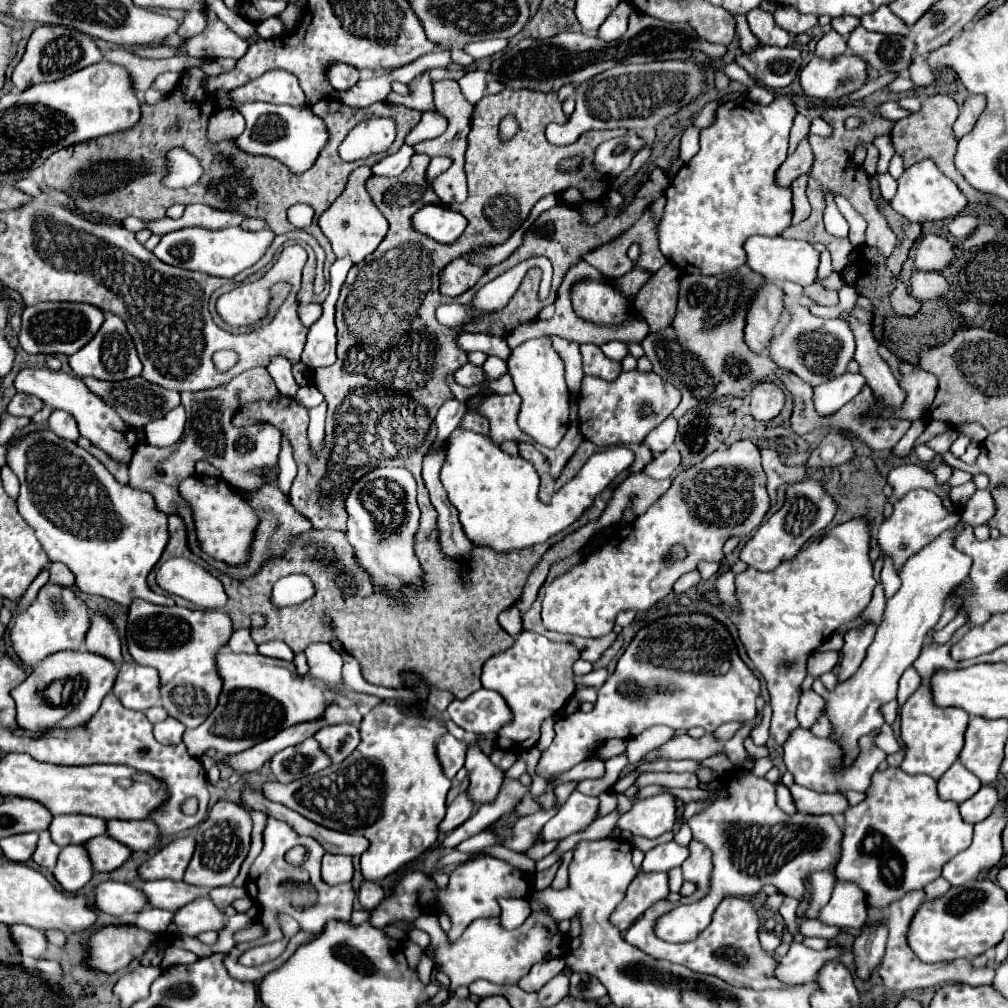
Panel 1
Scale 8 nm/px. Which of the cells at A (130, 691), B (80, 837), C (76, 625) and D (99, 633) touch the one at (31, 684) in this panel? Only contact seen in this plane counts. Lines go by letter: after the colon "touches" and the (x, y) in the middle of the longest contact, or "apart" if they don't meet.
A: touches (114, 678)
B: apart
C: touches (54, 653)
D: touches (101, 656)

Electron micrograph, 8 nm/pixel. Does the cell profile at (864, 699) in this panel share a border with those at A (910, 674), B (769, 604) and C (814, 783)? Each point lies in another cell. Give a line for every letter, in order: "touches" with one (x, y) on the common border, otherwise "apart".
A: touches (899, 679)
B: touches (805, 664)
C: touches (843, 749)

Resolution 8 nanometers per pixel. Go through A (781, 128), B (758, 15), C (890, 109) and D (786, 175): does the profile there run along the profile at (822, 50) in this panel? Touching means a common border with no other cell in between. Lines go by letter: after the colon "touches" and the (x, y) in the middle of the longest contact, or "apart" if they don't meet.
A: apart
B: apart
C: apart
D: apart

